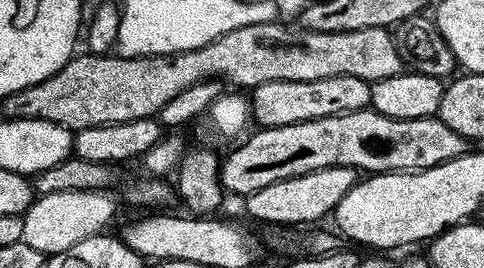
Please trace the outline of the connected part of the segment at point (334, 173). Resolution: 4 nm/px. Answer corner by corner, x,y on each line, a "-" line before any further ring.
334,166
333,168
325,168
324,170
318,170
317,172
309,172
305,176
293,176
289,180
277,180
277,184
269,184
265,188
261,188
257,192
246,195
245,202
247,202
247,214
251,218
256,218
259,222
268,222
269,225
275,226
271,228
283,228
279,226
303,226
306,222
315,222
311,224
319,224
323,217
334,215
337,204
341,204
341,200
345,200
345,192
349,192
354,188
355,183
360,181
360,171
354,170
352,166

